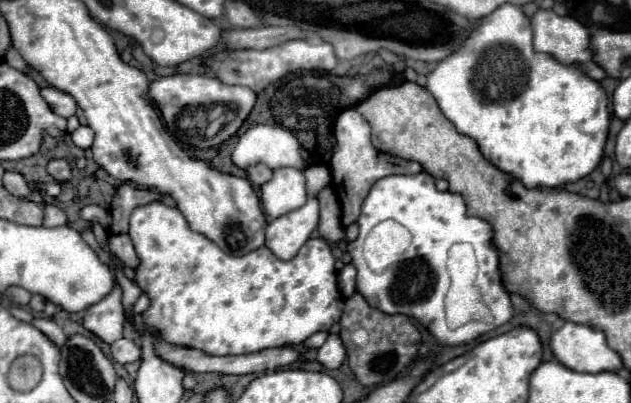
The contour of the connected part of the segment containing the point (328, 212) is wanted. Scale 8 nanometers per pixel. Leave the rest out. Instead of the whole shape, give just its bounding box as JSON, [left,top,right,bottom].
[319,187,345,243]

